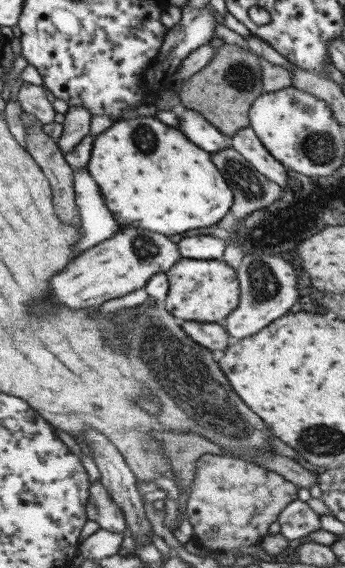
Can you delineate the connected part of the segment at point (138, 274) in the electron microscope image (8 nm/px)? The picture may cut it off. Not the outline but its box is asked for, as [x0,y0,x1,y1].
[52,227,181,308]

